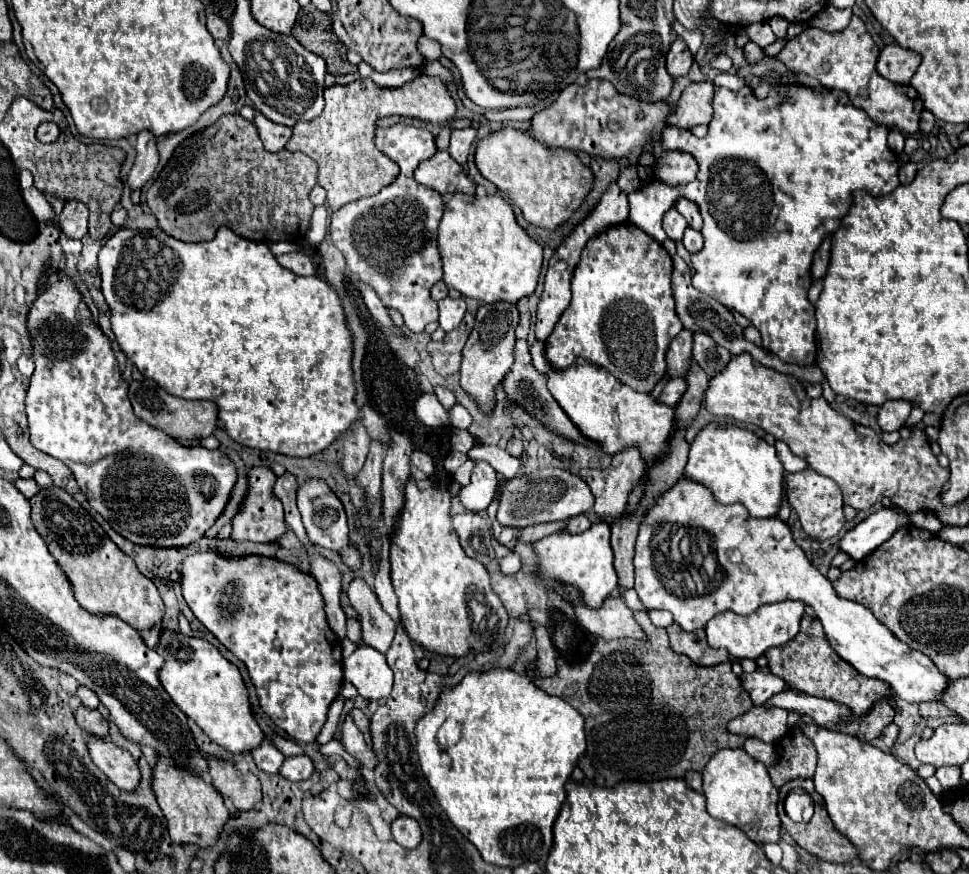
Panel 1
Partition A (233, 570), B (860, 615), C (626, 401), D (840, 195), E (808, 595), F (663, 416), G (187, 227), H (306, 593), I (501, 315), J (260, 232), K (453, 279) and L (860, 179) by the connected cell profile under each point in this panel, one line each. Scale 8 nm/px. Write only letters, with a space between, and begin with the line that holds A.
A H
B E
C F
D L
G J
I
K

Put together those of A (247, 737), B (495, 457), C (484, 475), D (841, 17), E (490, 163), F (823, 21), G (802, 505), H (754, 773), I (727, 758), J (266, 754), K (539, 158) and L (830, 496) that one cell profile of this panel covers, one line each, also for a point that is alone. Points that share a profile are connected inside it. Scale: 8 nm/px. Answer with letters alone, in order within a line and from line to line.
A
B
C
D F
E K
G L
H I
J

